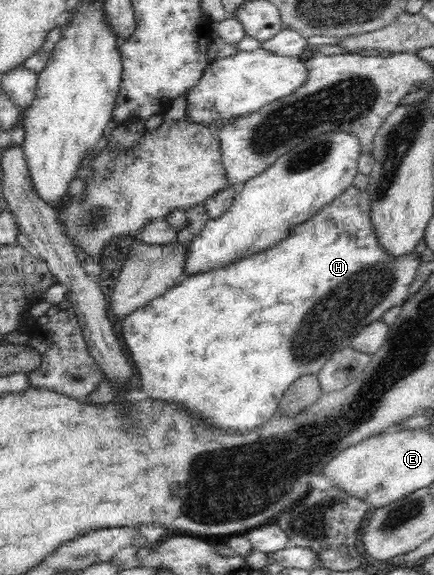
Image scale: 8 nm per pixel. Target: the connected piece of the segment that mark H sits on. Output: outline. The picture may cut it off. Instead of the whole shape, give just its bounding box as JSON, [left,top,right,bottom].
[119,186,418,430]

